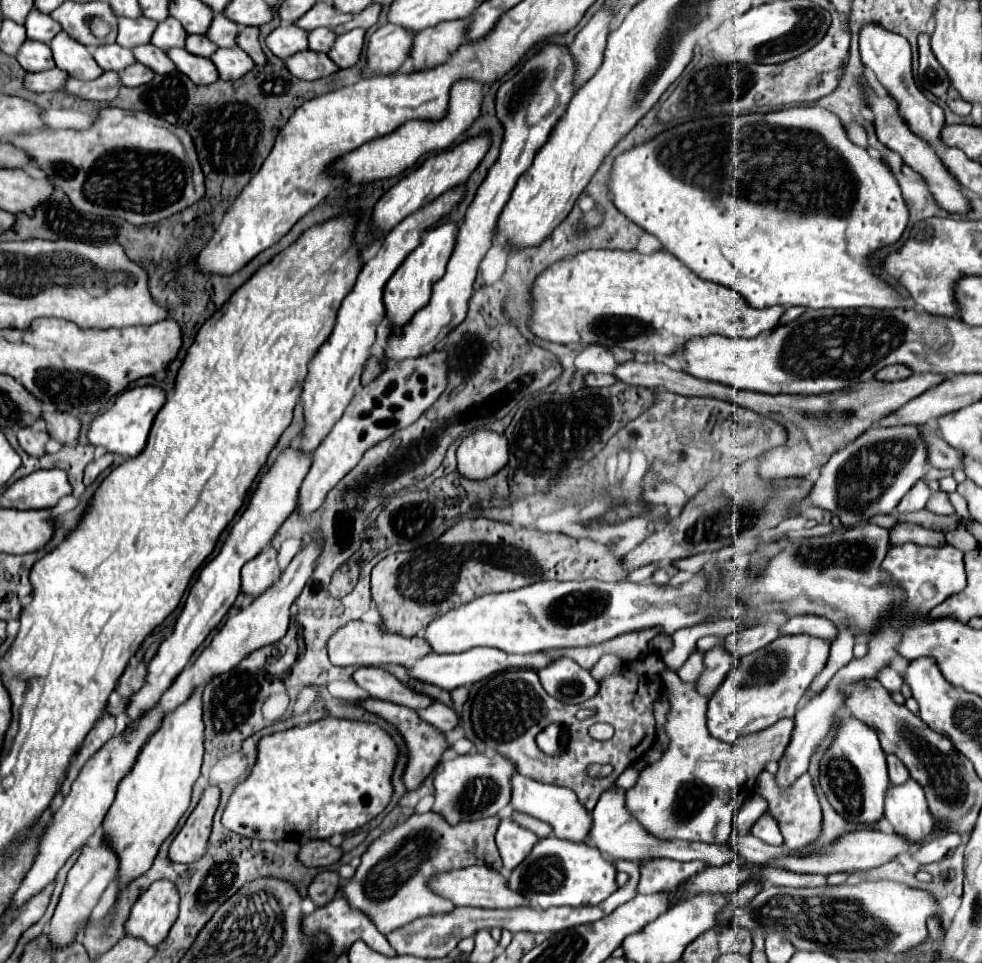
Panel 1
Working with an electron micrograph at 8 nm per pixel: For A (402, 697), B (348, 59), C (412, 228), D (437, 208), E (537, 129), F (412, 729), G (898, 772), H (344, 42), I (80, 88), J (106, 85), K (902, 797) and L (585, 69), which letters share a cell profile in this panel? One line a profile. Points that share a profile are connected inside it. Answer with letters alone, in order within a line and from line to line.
A
B H
C D
E
F
G
I J
K
L

